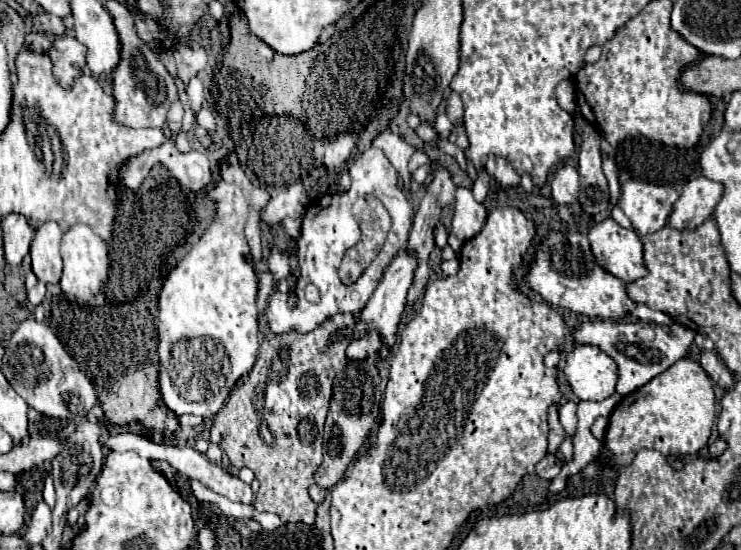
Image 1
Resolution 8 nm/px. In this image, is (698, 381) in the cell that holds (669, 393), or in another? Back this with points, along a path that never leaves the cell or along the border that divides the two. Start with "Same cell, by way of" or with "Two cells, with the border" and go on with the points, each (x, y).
Same cell, by way of (684, 385)

